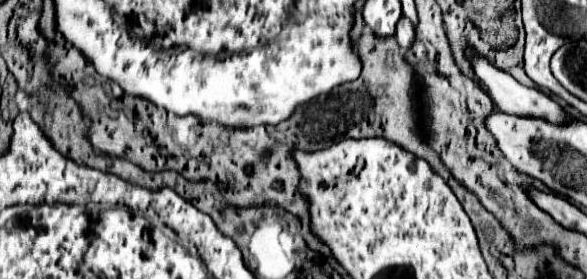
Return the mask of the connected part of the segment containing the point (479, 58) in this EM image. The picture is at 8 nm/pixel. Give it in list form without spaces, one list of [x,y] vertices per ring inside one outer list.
[[[466,46],[464,54],[478,78],[478,82],[486,88],[492,104],[500,110],[500,112],[508,112],[508,114],[516,114],[516,116],[546,116],[546,120],[570,120],[570,116],[544,92],[536,90],[536,88],[528,88],[524,84],[520,84],[518,80],[514,80],[514,76],[510,76],[508,72],[496,68],[484,54],[480,54],[474,46]]]

